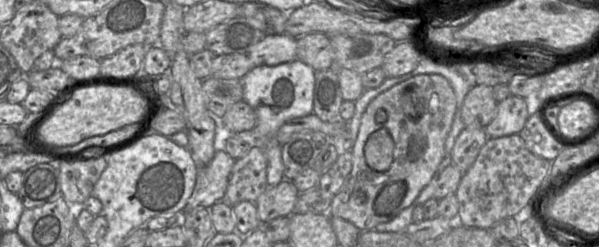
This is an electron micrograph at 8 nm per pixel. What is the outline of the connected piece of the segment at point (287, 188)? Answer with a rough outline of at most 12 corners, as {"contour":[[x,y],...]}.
{"contour":[[283,179],[255,201],[260,222],[292,215],[299,193]]}

